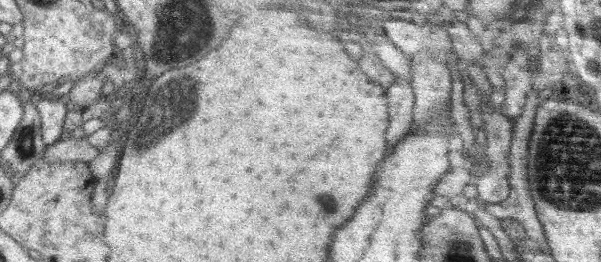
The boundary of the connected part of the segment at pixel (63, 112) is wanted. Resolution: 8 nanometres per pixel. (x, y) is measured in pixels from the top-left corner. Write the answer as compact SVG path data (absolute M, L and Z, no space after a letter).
M46 95L37 96L34 102L42 121L42 140L44 144L49 146L66 137L63 129L64 119L68 112L66 105L58 101L57 97L49 98Z

